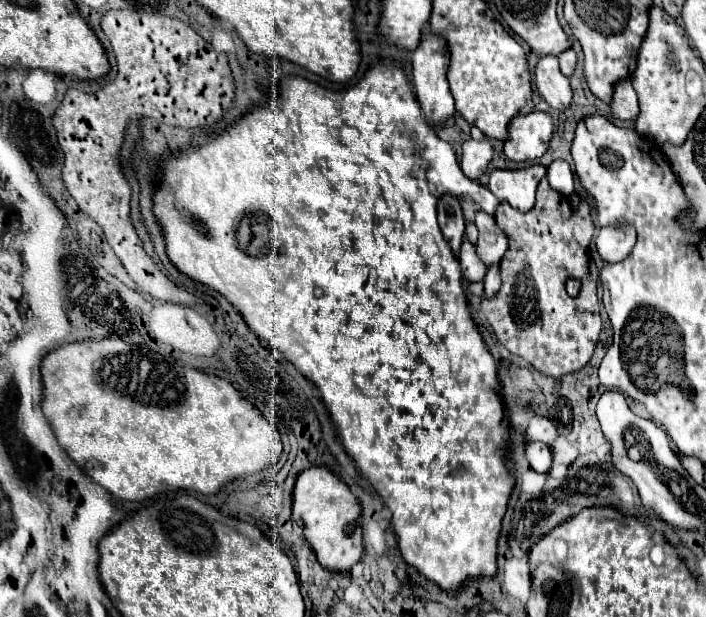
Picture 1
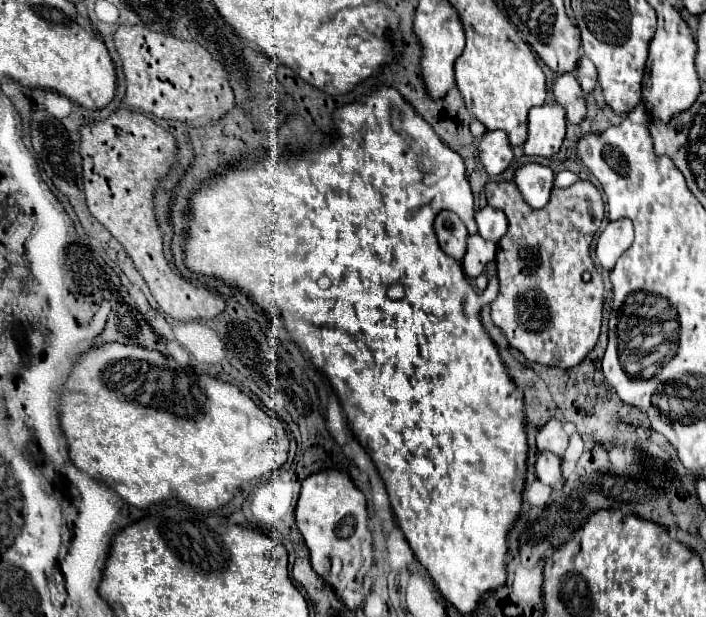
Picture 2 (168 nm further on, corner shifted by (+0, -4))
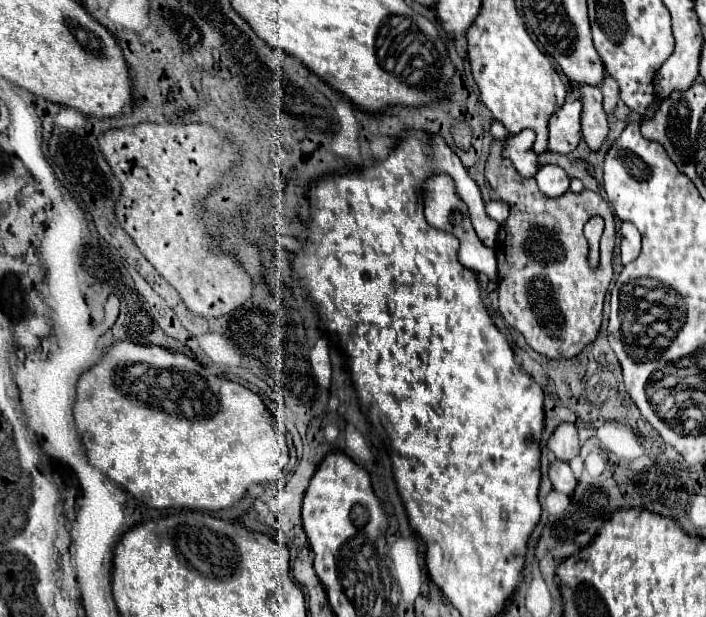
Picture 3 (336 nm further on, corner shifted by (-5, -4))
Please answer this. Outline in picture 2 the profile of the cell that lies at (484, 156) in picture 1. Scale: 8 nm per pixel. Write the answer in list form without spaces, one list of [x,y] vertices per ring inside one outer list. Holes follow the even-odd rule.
[[[487,131],[481,137],[477,151],[479,151],[479,161],[487,175],[503,173],[513,159],[511,145],[503,131]]]

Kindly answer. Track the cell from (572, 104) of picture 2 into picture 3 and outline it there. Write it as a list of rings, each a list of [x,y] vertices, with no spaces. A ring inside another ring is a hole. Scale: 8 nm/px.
[[[582,87],[582,137],[592,151],[598,151],[608,135],[606,111],[602,109],[602,91],[598,87]]]

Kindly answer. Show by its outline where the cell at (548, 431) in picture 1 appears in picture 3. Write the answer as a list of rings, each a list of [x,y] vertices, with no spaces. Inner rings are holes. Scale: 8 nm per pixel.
[[[562,423],[554,435],[548,441],[548,449],[556,455],[560,461],[570,461],[580,453],[580,443],[578,443],[578,433],[574,423]]]

